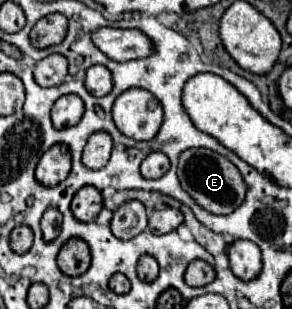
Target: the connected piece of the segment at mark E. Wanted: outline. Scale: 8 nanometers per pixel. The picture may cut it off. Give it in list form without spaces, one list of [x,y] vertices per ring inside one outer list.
[[[205,148],[185,150],[179,156],[177,174],[179,174],[181,186],[197,200],[197,204],[213,214],[231,214],[233,210],[237,210],[237,206],[241,206],[241,202],[245,202],[247,190],[245,190],[245,180],[241,178],[241,172],[225,156],[213,150],[205,150]]]

